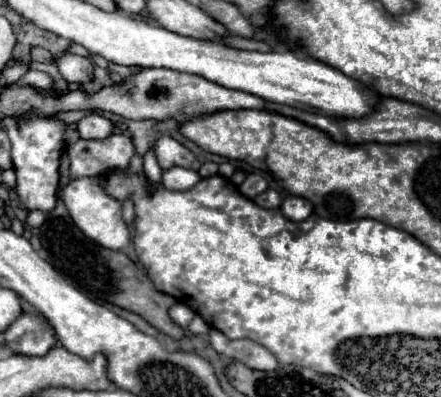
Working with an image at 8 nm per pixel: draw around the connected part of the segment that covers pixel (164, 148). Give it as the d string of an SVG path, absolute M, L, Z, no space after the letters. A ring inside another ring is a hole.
M159 138L153 146L155 154L157 154L157 160L159 160L159 166L163 170L169 170L169 168L175 168L175 166L181 166L181 168L187 168L187 170L193 170L197 172L201 162L183 146L179 144L177 140L173 138Z

